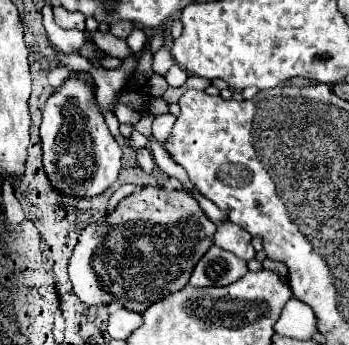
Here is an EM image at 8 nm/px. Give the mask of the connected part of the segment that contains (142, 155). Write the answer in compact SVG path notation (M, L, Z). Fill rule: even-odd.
M129 146L129 148L137 154L137 162L139 162L139 166L141 166L145 172L151 172L151 170L155 168L153 156L151 156L151 152L149 152L147 148L143 148L143 150L139 150L139 148L135 148L135 146Z

